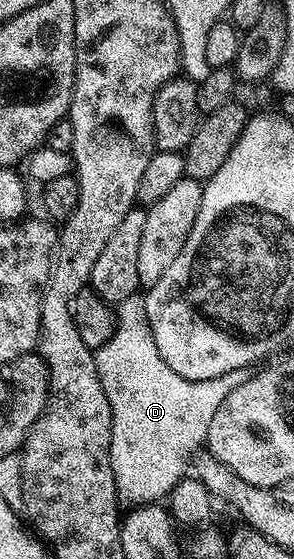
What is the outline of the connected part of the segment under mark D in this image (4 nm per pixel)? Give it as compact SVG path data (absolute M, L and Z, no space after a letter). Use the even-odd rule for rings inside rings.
M140 292L116 302L115 316L117 326L113 328L111 339L107 339L107 343L95 351L97 378L103 383L113 416L109 448L111 471L115 475L117 496L122 502L133 501L129 503L134 506L147 505L168 498L169 492L190 472L191 462L198 452L196 449L200 445L202 448L209 440L209 428L211 419L215 419L215 411L219 411L223 399L227 399L227 395L242 385L251 373L249 369L236 369L210 381L183 379L183 375L175 375L175 371L167 367L163 355L159 355L159 347L155 347L155 335L151 335L147 319L147 303Z

